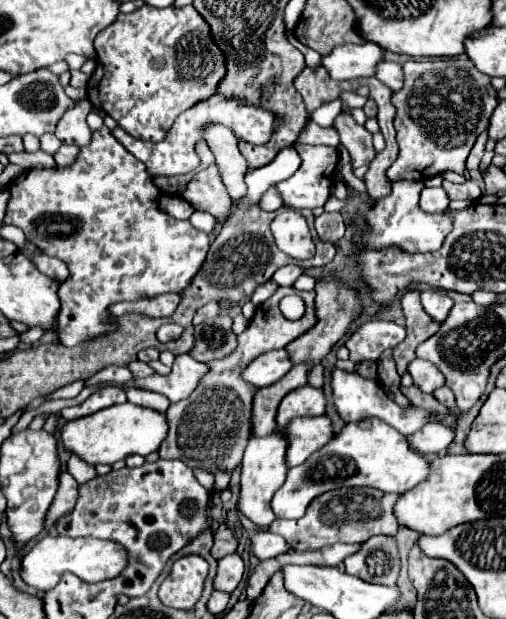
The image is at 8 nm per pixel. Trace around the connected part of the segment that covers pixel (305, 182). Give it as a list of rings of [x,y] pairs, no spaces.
[[[297,145],[295,147],[297,153],[303,157],[303,163],[299,167],[299,171],[289,177],[287,181],[281,181],[277,185],[277,191],[283,199],[285,207],[293,207],[293,209],[315,209],[315,207],[323,207],[325,201],[331,195],[331,183],[333,183],[333,171],[337,167],[339,155],[335,147],[327,147],[327,145]]]

